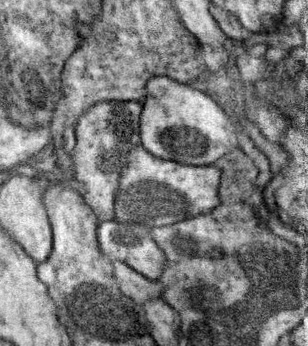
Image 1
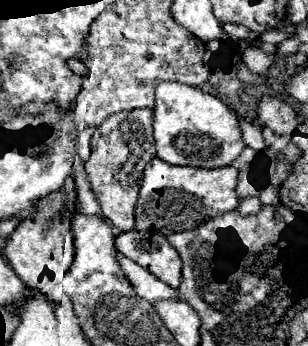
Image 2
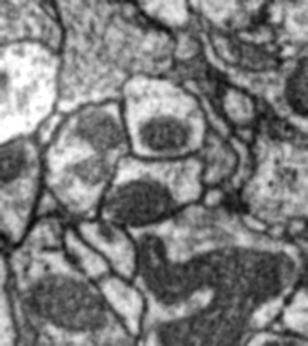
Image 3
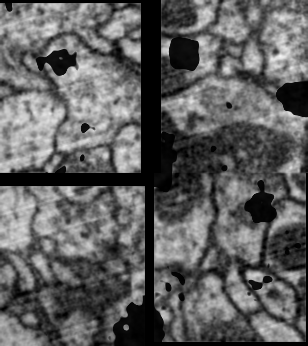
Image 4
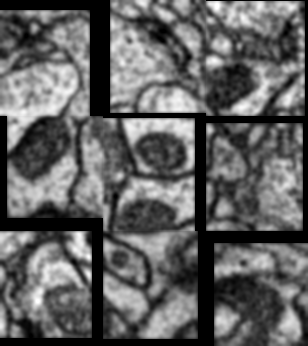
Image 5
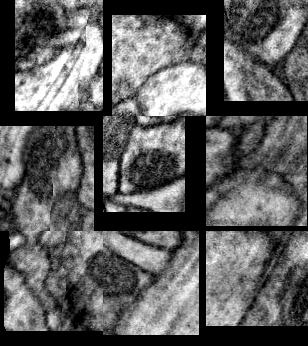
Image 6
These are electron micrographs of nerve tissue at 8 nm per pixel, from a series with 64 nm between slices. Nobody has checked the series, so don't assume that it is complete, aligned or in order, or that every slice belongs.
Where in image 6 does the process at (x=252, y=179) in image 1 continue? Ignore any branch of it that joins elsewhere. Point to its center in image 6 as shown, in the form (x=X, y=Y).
(x=269, y=93)

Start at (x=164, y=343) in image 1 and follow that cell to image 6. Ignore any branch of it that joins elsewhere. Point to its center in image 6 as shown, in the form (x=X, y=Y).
(x=152, y=260)

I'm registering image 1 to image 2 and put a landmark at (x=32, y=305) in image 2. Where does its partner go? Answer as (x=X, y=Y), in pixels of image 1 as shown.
(x=13, y=260)

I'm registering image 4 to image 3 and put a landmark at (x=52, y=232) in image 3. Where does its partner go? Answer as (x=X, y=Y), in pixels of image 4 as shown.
(x=219, y=277)

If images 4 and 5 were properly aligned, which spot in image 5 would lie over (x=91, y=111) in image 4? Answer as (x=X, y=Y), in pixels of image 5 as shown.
(x=119, y=72)

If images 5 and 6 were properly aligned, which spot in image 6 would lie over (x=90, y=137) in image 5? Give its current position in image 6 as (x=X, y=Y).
(x=87, y=138)

